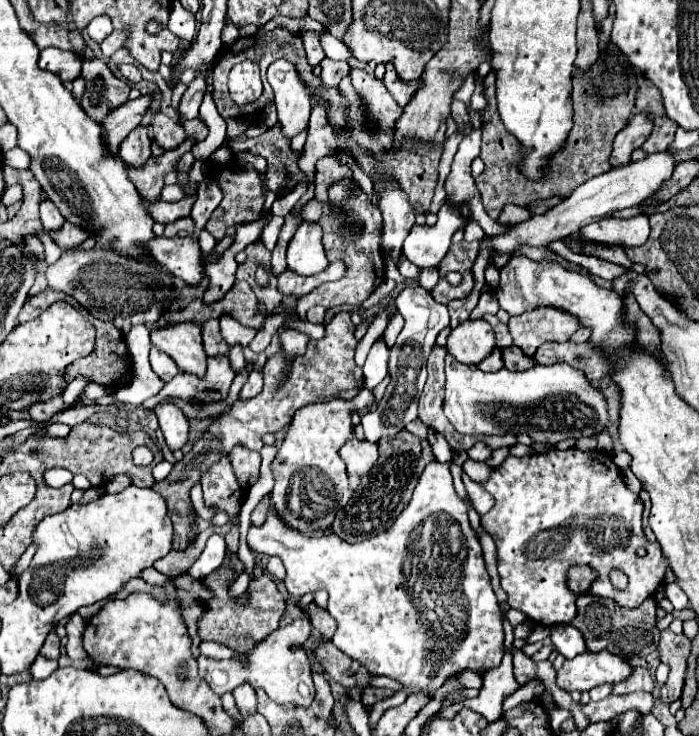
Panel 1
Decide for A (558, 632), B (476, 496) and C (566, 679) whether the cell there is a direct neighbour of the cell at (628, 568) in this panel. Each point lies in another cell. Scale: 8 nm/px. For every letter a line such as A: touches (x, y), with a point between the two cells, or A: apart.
A: touches (560, 623)
B: touches (492, 498)
C: apart

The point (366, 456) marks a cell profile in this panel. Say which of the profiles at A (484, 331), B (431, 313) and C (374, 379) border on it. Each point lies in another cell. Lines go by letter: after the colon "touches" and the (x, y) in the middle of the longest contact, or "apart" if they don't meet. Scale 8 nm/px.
A: apart
B: touches (370, 442)
C: apart

